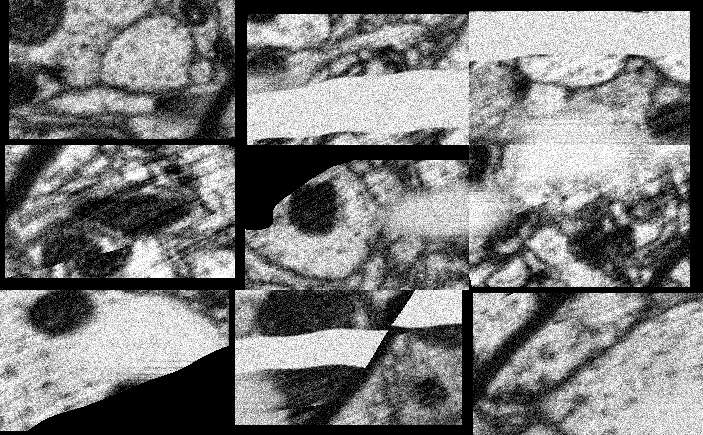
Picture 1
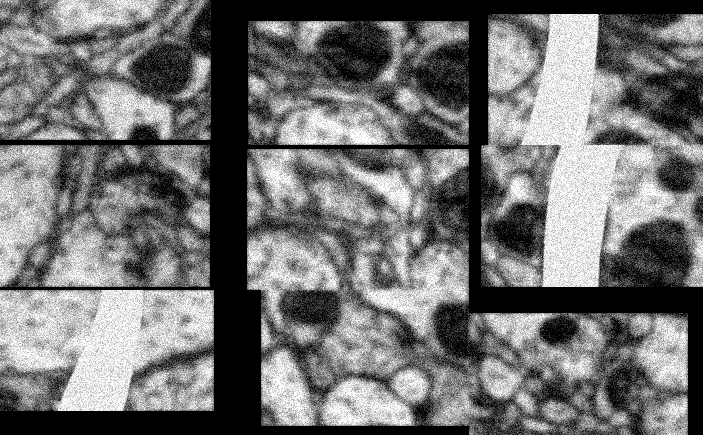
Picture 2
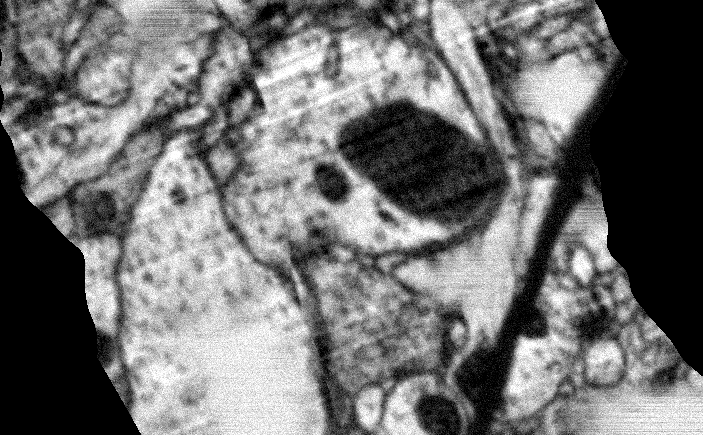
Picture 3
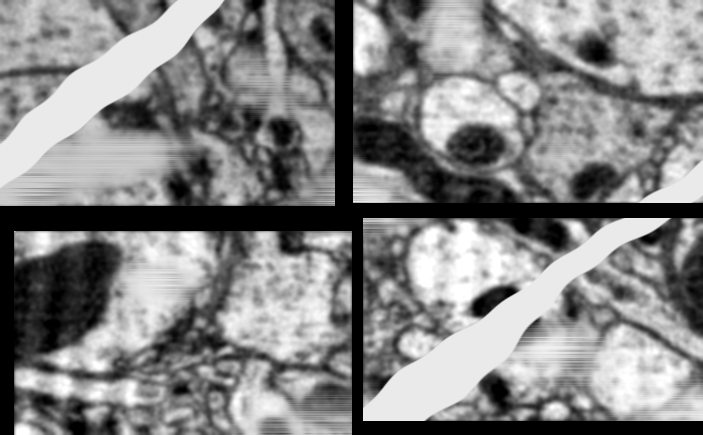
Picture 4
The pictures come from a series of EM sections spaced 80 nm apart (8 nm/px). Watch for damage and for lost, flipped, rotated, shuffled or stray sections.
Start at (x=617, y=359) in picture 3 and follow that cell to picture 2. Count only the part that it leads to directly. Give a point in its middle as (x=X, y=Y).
(x=500, y=379)

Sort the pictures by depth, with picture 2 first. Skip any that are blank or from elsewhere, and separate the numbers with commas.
2, 1, 4, 3

